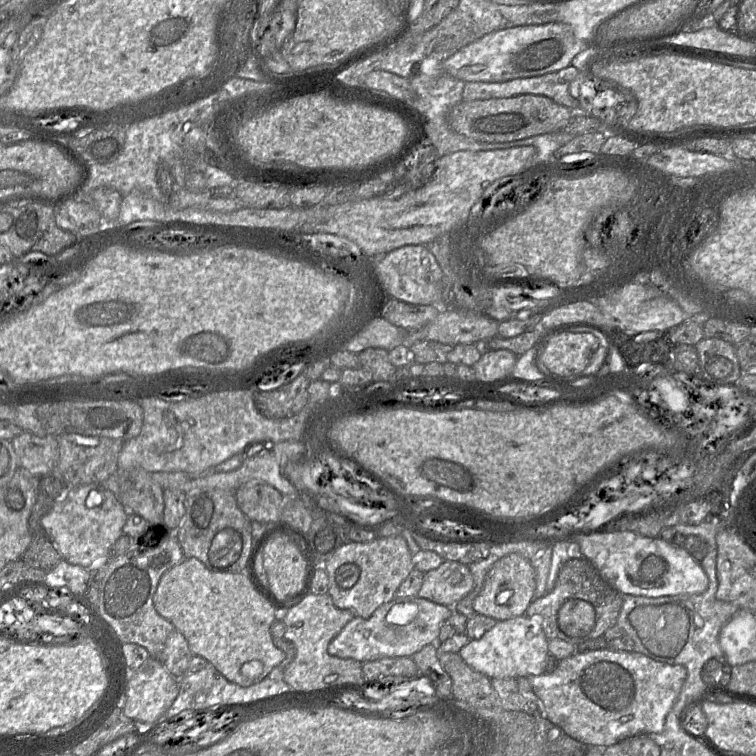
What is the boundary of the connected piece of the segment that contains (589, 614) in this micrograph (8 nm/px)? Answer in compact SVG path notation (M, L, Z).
M586 558L565 562L559 569L554 588L544 596L534 599L525 615L537 618L548 640L560 639L579 645L604 635L617 623L622 607L622 594L605 581Z

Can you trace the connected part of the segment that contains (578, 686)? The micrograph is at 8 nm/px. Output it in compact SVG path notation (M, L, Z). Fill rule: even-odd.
M599 649L574 653L559 660L553 672L527 678L543 704L544 717L589 748L605 748L639 734L663 730L665 718L679 696L686 677L687 670L683 665L659 662L636 651Z

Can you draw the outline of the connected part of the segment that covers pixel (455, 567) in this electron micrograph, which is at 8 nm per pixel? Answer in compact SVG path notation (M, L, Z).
M450 560L424 573L418 597L453 607L474 588L469 566Z

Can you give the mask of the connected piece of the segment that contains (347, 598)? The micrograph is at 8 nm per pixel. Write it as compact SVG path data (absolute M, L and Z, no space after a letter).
M402 535L377 537L372 542L349 542L340 546L323 563L334 605L350 609L355 616L369 618L382 604L392 601L395 592L414 569L412 554Z

